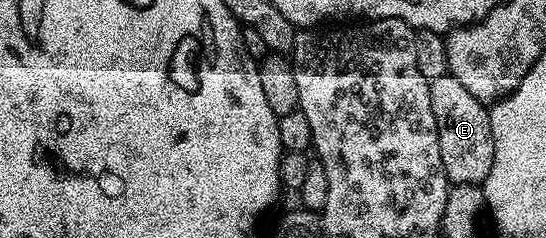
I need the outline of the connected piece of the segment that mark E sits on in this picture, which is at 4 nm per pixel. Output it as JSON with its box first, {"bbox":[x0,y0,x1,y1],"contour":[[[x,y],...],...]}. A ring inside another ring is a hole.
{"bbox":[430,75,494,185],"contour":[[[449,75],[430,82],[430,98],[432,99],[432,115],[436,115],[436,131],[440,143],[440,159],[446,172],[446,180],[450,185],[481,185],[486,180],[488,171],[494,166],[494,140],[490,126],[490,111],[483,102],[476,99],[460,83],[460,79]]]}

